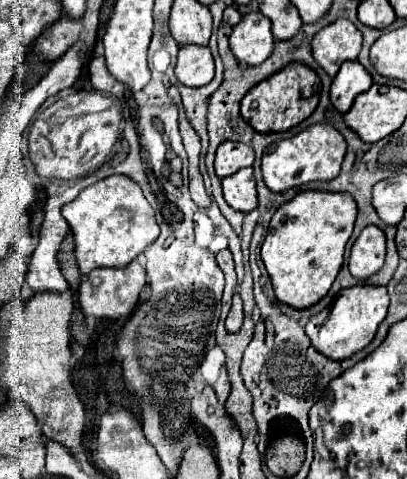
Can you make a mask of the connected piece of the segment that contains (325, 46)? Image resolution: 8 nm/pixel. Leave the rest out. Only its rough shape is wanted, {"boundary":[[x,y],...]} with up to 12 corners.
{"boundary":[[348,19],[322,27],[314,59],[334,77],[358,57],[362,33]]}

